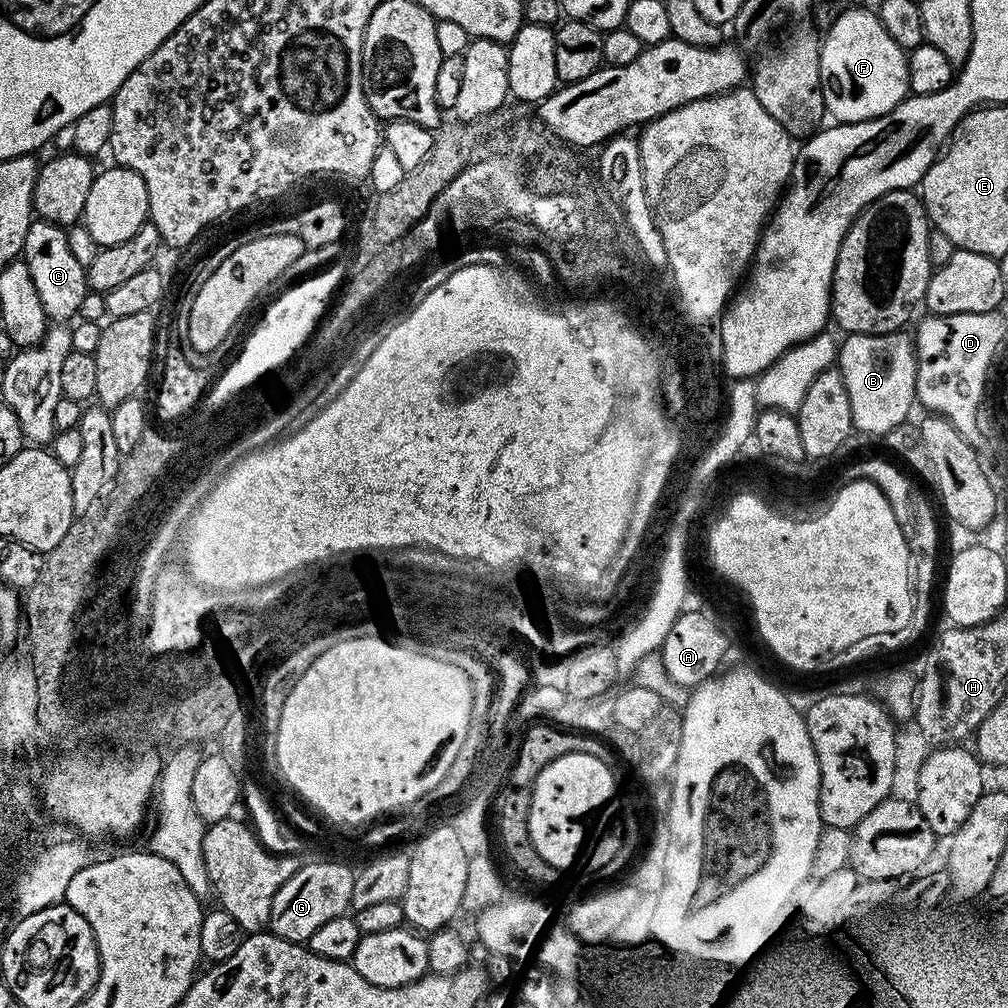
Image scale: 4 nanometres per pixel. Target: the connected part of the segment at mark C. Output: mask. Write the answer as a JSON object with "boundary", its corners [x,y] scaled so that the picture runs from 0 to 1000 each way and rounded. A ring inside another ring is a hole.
{"boundary":[[[33,217],[30,228],[26,228],[22,257],[30,268],[30,274],[34,276],[38,296],[42,296],[42,304],[46,308],[49,318],[70,318],[78,311],[82,297],[85,296],[89,287],[85,266],[77,260],[76,256],[73,256],[73,251],[69,248],[66,229],[61,223],[49,218]]]}

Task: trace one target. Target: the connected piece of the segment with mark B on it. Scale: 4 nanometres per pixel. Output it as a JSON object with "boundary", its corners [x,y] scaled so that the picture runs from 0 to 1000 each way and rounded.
{"boundary":[[[896,328],[880,329],[879,331],[871,331],[870,333],[864,333],[863,331],[851,331],[846,329],[836,334],[835,340],[831,345],[831,364],[835,375],[839,379],[839,391],[843,391],[843,407],[845,408],[845,419],[850,430],[862,429],[865,433],[871,433],[871,435],[877,435],[881,428],[887,427],[889,423],[900,418],[905,412],[905,401],[910,400],[909,396],[909,343],[904,332],[897,333]]]}

